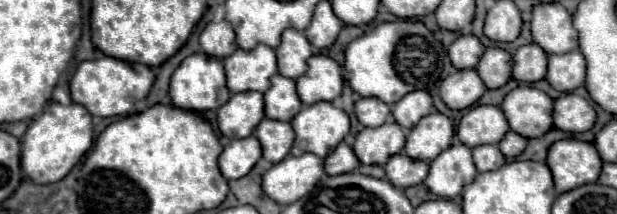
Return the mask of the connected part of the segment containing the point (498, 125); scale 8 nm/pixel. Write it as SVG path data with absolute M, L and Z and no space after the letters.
M474 106L458 124L458 140L470 148L482 144L498 144L510 130L498 106Z

